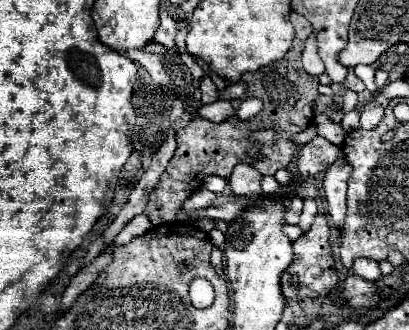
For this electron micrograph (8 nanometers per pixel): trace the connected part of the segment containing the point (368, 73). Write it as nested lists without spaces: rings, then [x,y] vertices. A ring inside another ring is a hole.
[[[357,66],[355,74],[365,82],[367,90],[371,90],[371,92],[377,90],[377,86],[375,86],[375,68],[373,66]]]

